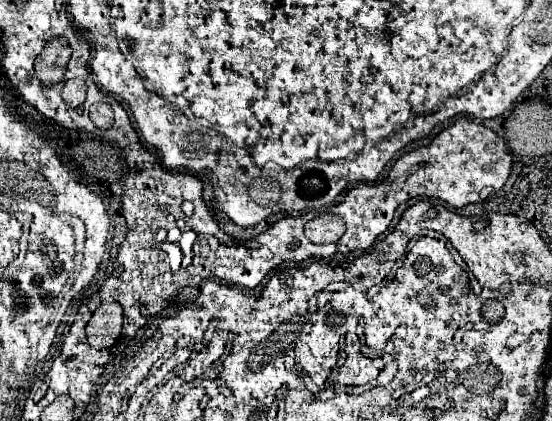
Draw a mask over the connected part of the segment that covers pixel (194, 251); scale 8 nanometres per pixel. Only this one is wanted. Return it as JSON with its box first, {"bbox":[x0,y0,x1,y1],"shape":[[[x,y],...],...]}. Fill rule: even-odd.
{"bbox":[175,214,313,290],"shape":[[[301,214],[301,216],[287,216],[287,218],[281,218],[277,220],[267,232],[259,234],[257,238],[251,238],[251,240],[245,240],[245,242],[239,242],[239,244],[221,244],[215,252],[209,248],[209,244],[203,244],[201,236],[197,234],[197,240],[189,244],[189,250],[181,250],[181,264],[175,266],[177,268],[187,268],[189,262],[191,262],[191,268],[195,268],[195,272],[199,270],[201,264],[211,264],[211,268],[201,268],[201,274],[205,280],[215,280],[215,282],[227,282],[227,284],[233,284],[233,286],[241,286],[245,290],[253,290],[257,288],[263,278],[273,270],[273,266],[281,266],[285,262],[303,262],[305,258],[311,258],[313,256],[313,250],[311,250],[311,242],[305,238],[303,234],[303,226],[307,224],[307,220],[311,220],[309,214]],[[291,242],[297,242],[293,248],[291,248]]]}

